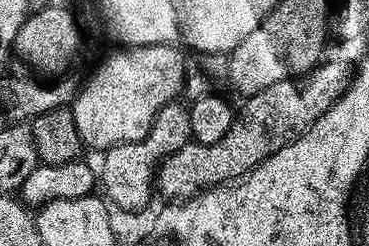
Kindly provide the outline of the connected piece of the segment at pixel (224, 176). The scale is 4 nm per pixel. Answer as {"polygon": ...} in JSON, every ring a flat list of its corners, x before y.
{"polygon":[[341,61,318,63,310,73,301,77,288,77,283,83,275,83,267,87,267,91,259,91,254,97,244,98,234,112,231,127,227,127,227,135,219,139,219,143,201,145,192,140,179,147,166,161,161,162,155,178,155,189,170,202,186,201,194,193,202,193,204,189,214,189,220,185,236,183,245,177,259,163,263,163,275,151,287,147,299,135,303,135,335,104,349,89,351,69]]}

